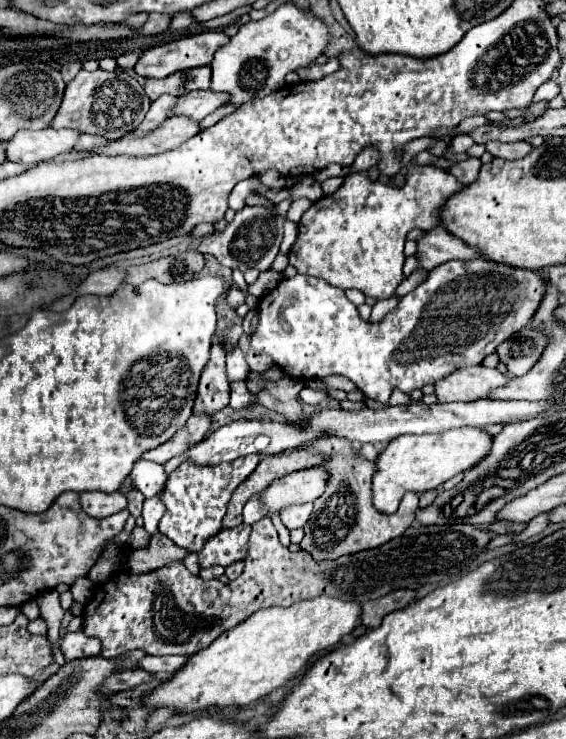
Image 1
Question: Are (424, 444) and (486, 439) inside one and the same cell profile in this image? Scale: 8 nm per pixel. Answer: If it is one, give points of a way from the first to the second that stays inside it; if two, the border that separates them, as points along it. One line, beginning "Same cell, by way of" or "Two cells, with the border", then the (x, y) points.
Same cell, by way of (427, 449)

